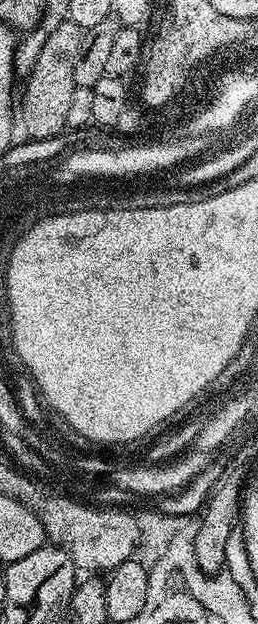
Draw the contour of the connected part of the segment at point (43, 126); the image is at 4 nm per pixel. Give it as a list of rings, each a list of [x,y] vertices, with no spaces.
[[[69,19],[60,23],[44,41],[44,48],[36,59],[36,67],[25,78],[26,91],[20,95],[20,125],[26,128],[25,136],[33,140],[46,140],[59,136],[67,128],[68,110],[76,83],[76,59],[84,48],[84,31]]]

